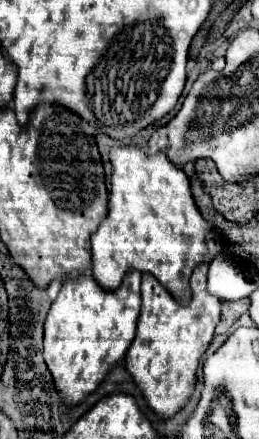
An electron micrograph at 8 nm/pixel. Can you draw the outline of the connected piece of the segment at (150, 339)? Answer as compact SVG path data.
M202 263L194 269L190 277L192 299L188 303L180 303L172 297L166 287L154 281L154 275L142 273L142 311L138 317L136 337L124 359L148 405L162 419L168 419L180 411L192 395L200 357L208 349L220 321L220 299L206 291L208 267L210 263Z

